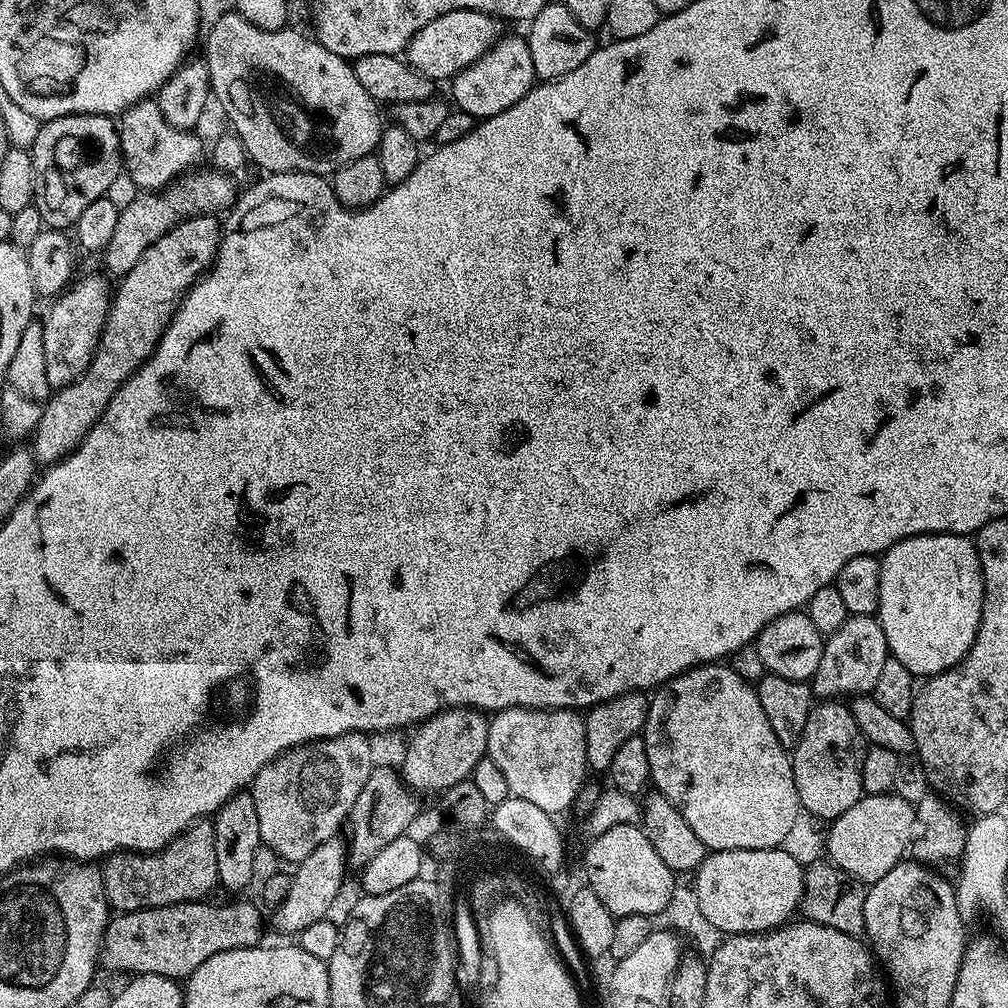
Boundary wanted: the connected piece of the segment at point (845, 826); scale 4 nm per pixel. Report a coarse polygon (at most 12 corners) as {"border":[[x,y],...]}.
{"border":[[865,794],[827,825],[833,868],[870,886],[905,859],[912,800]]}

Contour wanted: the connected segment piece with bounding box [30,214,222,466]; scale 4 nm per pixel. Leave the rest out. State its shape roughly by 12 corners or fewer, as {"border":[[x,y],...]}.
{"border":[[189,215],[111,293],[88,369],[30,442],[67,456],[215,264],[221,221]]}

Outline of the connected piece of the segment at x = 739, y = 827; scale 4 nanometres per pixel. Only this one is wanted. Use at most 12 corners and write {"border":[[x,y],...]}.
{"border":[[724,662],[651,693],[651,783],[705,849],[781,847],[789,749]]}

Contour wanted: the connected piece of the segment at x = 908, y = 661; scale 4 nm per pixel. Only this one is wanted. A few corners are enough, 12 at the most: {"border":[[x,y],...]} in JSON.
{"border":[[908,536],[878,619],[913,677],[959,664],[984,617],[975,543]]}

